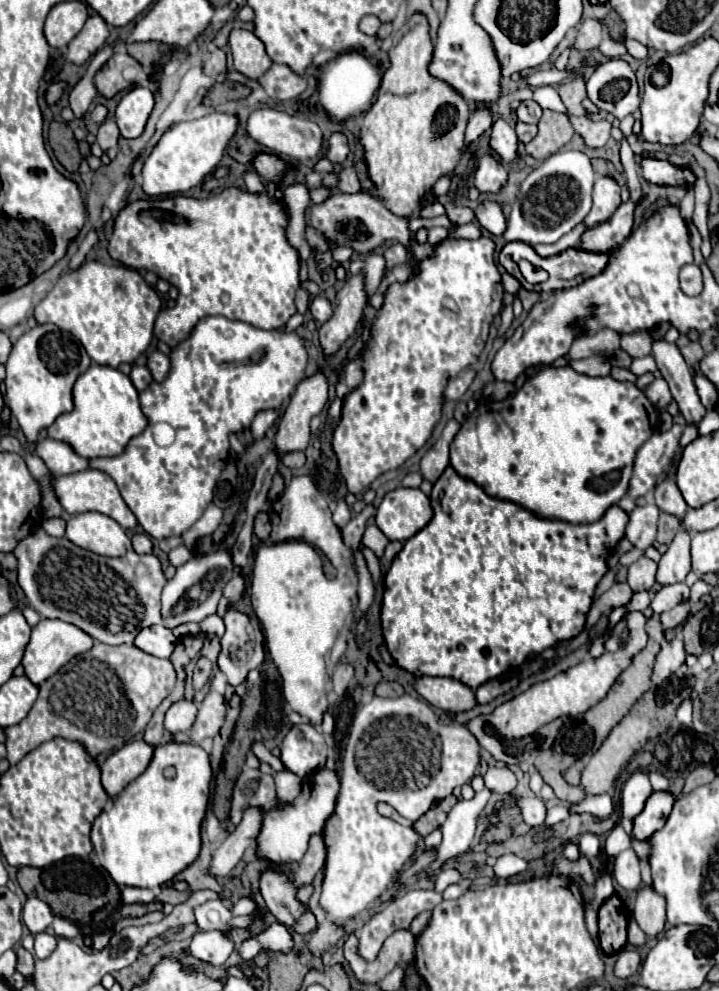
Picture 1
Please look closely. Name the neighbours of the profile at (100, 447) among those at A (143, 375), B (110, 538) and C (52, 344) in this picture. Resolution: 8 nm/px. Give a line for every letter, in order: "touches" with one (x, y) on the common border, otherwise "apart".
A: touches (133, 384)
B: apart
C: touches (72, 397)

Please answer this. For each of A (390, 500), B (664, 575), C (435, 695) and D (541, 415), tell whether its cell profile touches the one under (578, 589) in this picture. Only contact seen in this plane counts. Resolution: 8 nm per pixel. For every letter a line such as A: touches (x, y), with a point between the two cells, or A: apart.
A: touches (428, 521)
B: apart
C: touches (446, 677)
D: touches (522, 506)

